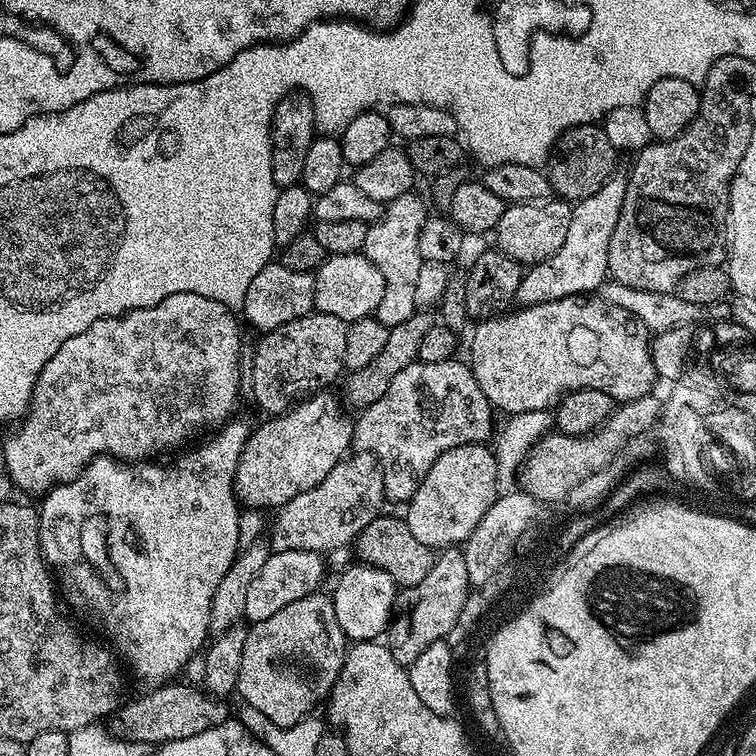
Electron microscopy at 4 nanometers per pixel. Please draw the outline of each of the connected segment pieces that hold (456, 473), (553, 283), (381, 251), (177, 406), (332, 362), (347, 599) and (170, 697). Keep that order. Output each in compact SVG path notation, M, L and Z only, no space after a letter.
M487 443L454 446L454 450L446 450L446 454L430 466L426 478L422 478L418 490L407 501L406 519L410 534L433 550L463 545L498 497L496 486L495 454Z
M614 174L590 198L575 201L570 230L566 230L566 242L550 258L527 269L516 291L515 303L520 306L561 300L567 296L592 294L609 279L608 251L614 226L618 226L618 214L622 214L622 202L626 198L627 175Z
M415 191L402 194L388 204L383 205L380 216L368 224L363 254L378 266L382 273L382 282L386 282L386 290L382 293L382 302L378 302L378 310L374 313L376 320L387 328L406 322L418 311L414 302L414 290L418 286L418 270L422 263L418 254L418 230L422 230L422 222L430 215L424 209L424 200L416 196Z
M170 294L166 298L162 298L162 302L158 302L149 308L139 308L133 312L125 312L123 316L103 316L98 322L94 322L90 326L86 326L86 330L82 330L82 334L74 334L70 338L66 338L66 342L62 342L62 346L58 346L58 350L54 354L54 358L50 358L50 362L46 362L46 366L42 366L42 370L38 374L38 382L32 391L32 401L28 404L28 410L24 413L22 419L15 425L16 432L12 432L4 440L4 468L9 480L17 489L20 488L24 492L37 492L43 494L57 484L64 484L67 480L73 480L74 477L85 468L90 461L95 460L98 456L110 456L114 460L123 460L125 462L144 462L149 458L160 458L163 452L175 453L177 450L183 449L185 446L191 445L193 442L199 441L205 434L215 433L217 430L229 423L232 411L236 408L236 395L240 392L240 328L236 325L233 309L222 306L222 302L214 302L210 298L206 298L202 294Z
M313 310L259 337L252 352L252 396L264 414L286 412L341 379L345 371L347 329L348 324L342 318Z
M352 562L352 565L341 574L336 589L331 589L330 595L334 602L334 610L338 614L338 622L349 641L379 641L387 633L392 622L394 609L398 604L398 585L394 577L386 574L386 570Z
M165 682L148 690L145 696L140 696L137 700L132 700L129 704L127 701L119 709L119 731L127 739L141 740L149 746L159 746L182 738L194 738L194 734L202 734L202 730L210 730L230 719L228 703L227 699L217 698L187 682Z

